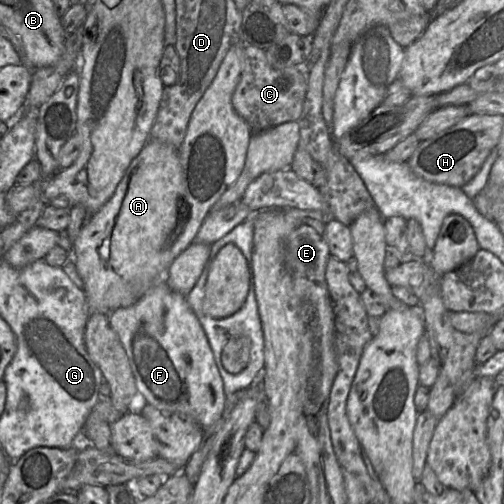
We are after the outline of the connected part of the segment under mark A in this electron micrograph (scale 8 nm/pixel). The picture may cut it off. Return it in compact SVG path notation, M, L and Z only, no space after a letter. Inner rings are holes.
M149 140L141 152L130 163L113 196L103 205L99 211L89 216L88 220L83 225L79 235L72 243L74 263L79 275L84 282L83 291L87 299L90 314L100 313L109 315L111 312L119 308L132 306L138 302L147 291L149 291L160 281L164 280L171 263L170 243L167 243L167 240L176 230L176 228L183 226L185 216L186 203L184 200L183 172L179 150L176 150L170 145L161 143L159 141Z

